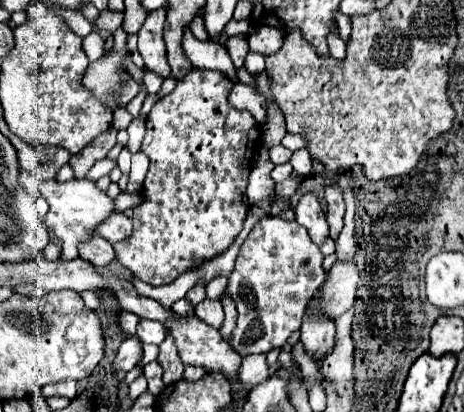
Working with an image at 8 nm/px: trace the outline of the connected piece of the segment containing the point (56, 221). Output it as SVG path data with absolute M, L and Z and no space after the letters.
M20 169L18 183L32 197L42 195L48 201L50 209L46 213L46 225L62 241L62 255L60 255L62 261L78 257L78 249L76 249L78 241L84 241L84 237L90 237L94 233L94 225L98 225L98 221L102 221L102 217L106 217L106 215L110 215L110 211L114 211L112 199L104 191L96 189L94 181L88 181L88 179L70 179L64 183L60 183L56 179L48 179L48 181L38 179L36 181L28 171Z

